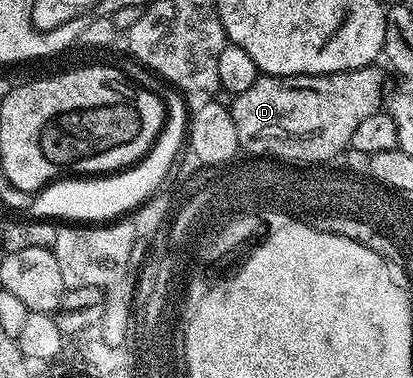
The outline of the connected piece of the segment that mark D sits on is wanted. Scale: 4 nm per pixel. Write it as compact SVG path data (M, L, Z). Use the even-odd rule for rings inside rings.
M377 64L362 69L345 69L342 73L316 73L309 77L271 77L260 75L248 91L237 94L229 106L235 120L239 142L258 152L278 153L285 157L323 157L329 162L349 146L352 131L368 115L379 112L382 105L382 73Z

